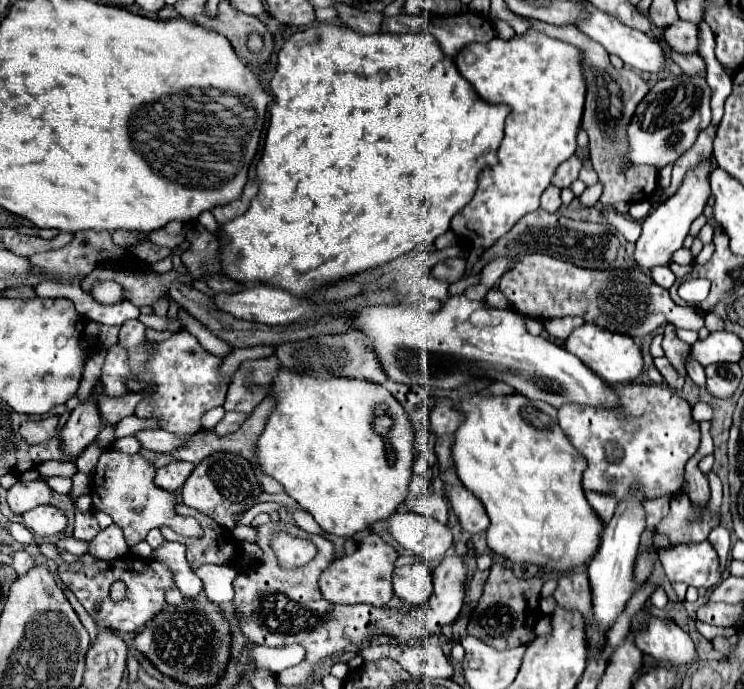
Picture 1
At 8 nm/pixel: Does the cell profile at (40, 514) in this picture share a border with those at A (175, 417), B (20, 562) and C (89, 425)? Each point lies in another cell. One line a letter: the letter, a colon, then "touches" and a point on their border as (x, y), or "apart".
A: apart
B: apart
C: apart

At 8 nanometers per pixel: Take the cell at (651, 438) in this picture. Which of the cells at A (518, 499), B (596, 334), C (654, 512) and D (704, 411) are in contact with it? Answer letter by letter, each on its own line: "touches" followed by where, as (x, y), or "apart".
A: touches (574, 448)
B: touches (625, 383)
C: touches (659, 496)
D: touches (691, 417)

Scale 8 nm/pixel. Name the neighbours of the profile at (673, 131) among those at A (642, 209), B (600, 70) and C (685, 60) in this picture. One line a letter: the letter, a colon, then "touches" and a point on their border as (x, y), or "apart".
A: apart
B: touches (630, 121)
C: touches (693, 75)

